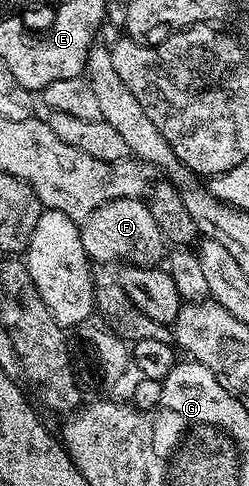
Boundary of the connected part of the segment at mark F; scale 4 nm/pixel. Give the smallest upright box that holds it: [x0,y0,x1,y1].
[80,197,166,266]

